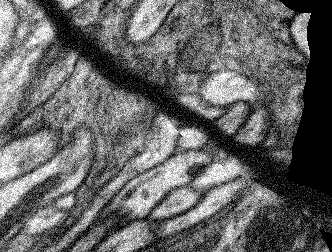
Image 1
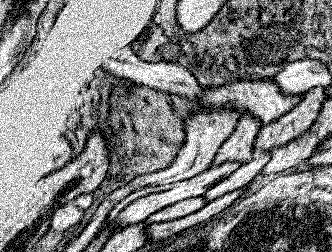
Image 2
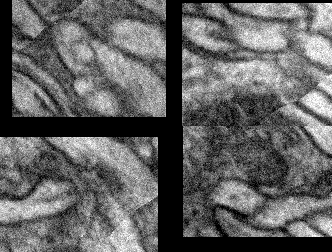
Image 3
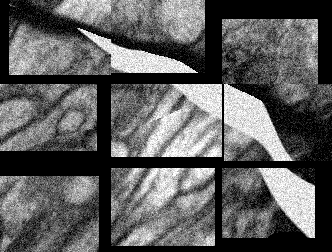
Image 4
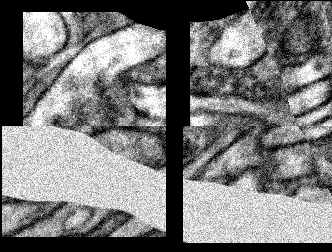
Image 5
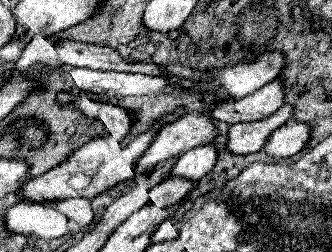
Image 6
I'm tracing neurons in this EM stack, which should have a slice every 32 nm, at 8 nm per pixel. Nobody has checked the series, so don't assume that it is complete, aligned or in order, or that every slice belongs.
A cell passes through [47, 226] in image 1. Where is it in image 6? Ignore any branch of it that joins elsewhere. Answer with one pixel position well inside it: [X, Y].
[37, 221]

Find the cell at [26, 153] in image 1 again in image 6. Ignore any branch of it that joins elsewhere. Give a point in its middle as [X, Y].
[5, 177]

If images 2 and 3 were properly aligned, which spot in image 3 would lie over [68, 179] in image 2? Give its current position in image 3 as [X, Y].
[104, 62]

